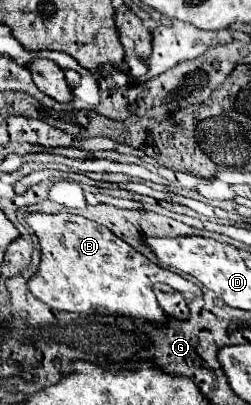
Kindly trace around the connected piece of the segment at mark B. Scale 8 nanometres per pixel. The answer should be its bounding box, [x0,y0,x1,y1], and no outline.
[25,212,201,322]

